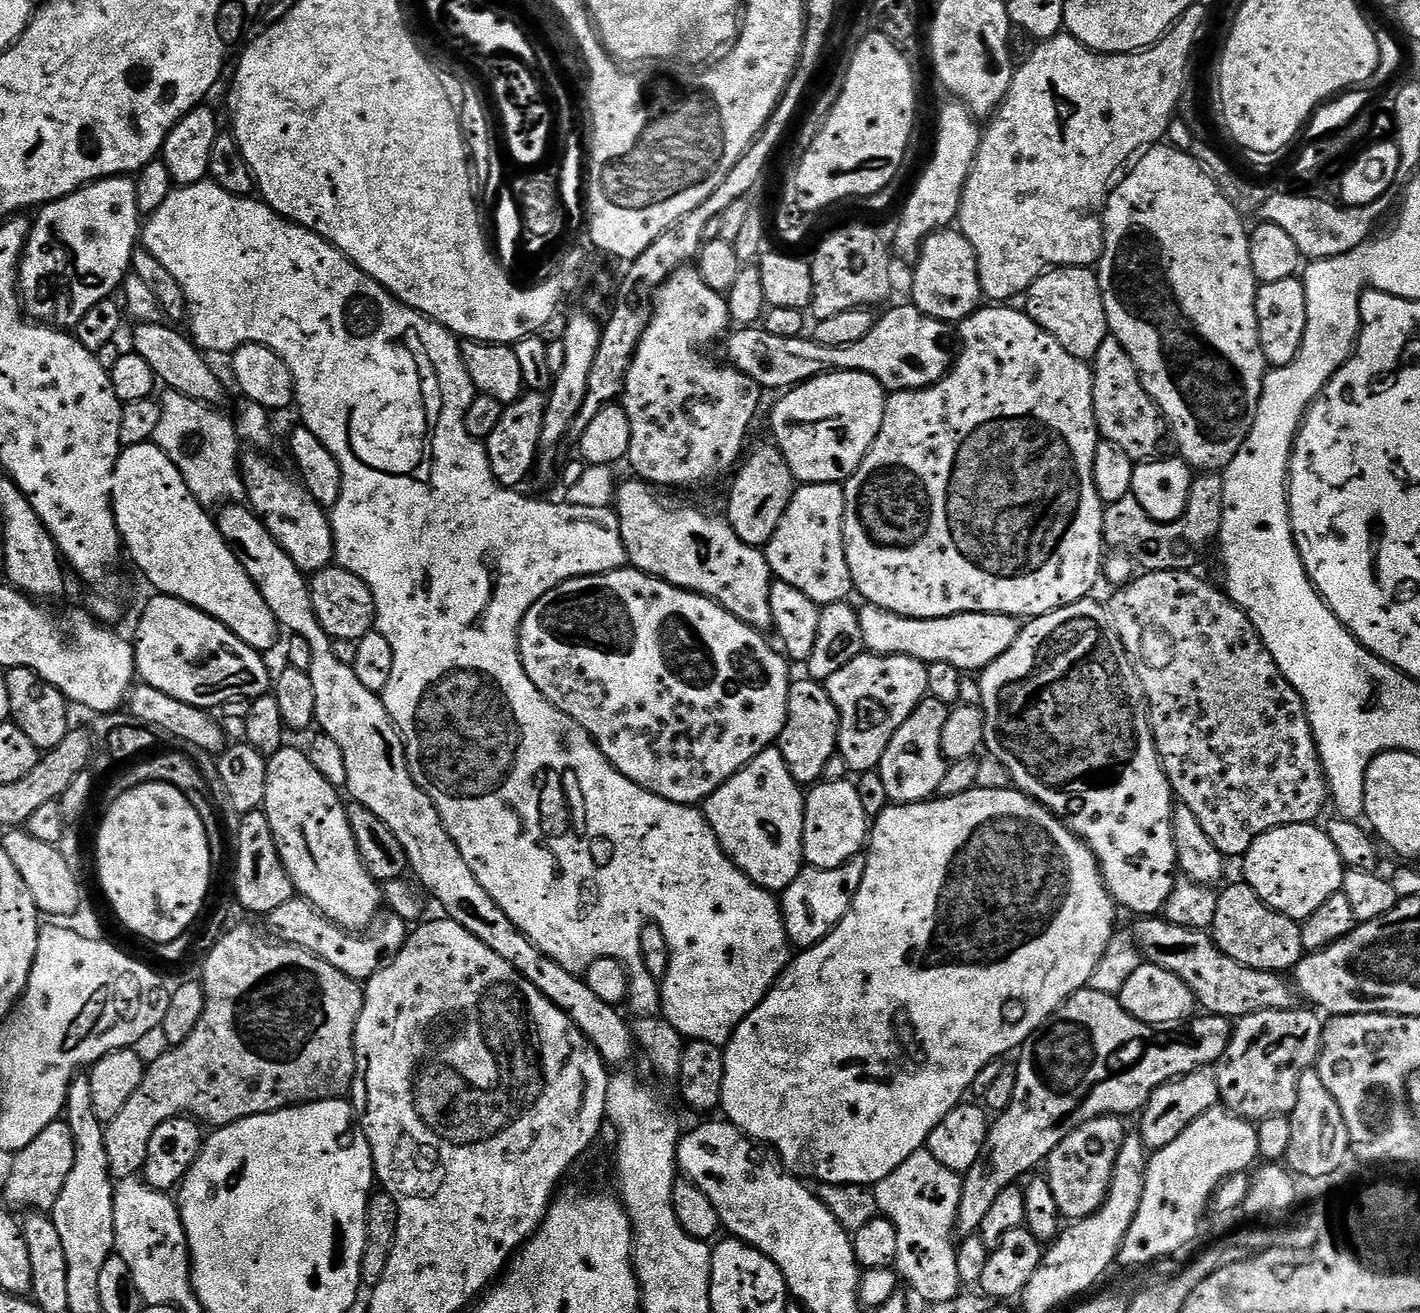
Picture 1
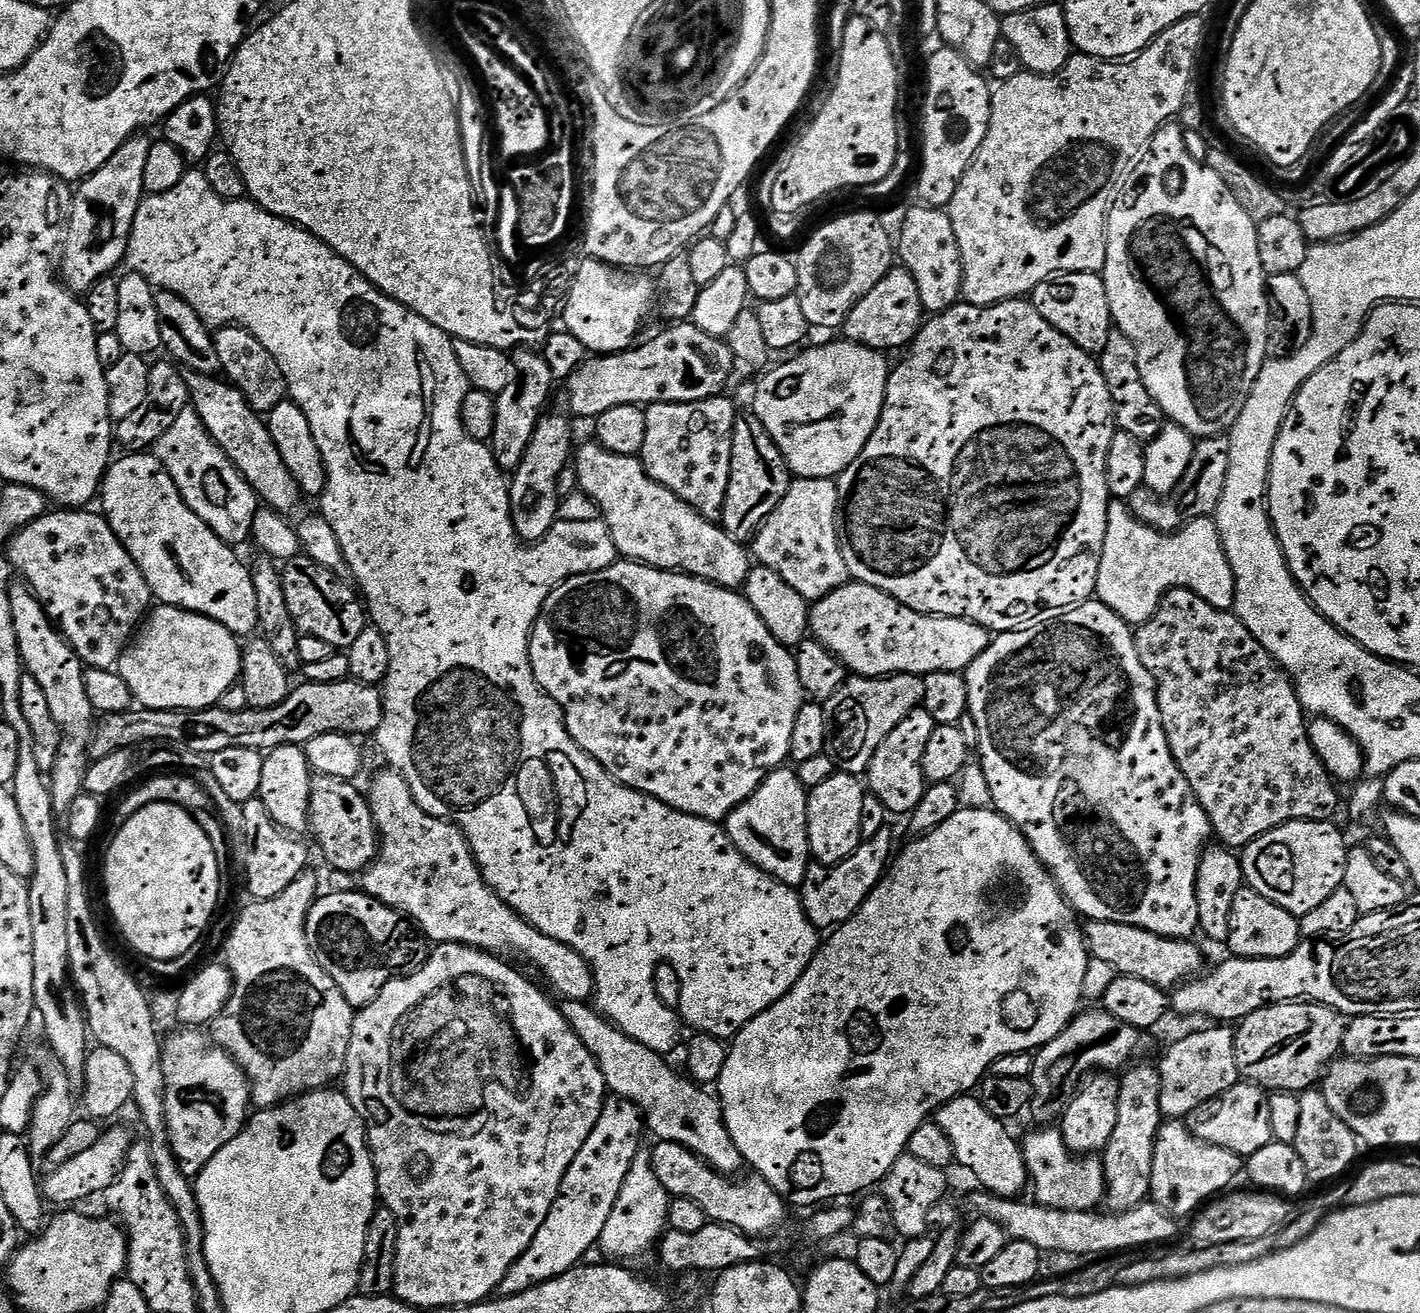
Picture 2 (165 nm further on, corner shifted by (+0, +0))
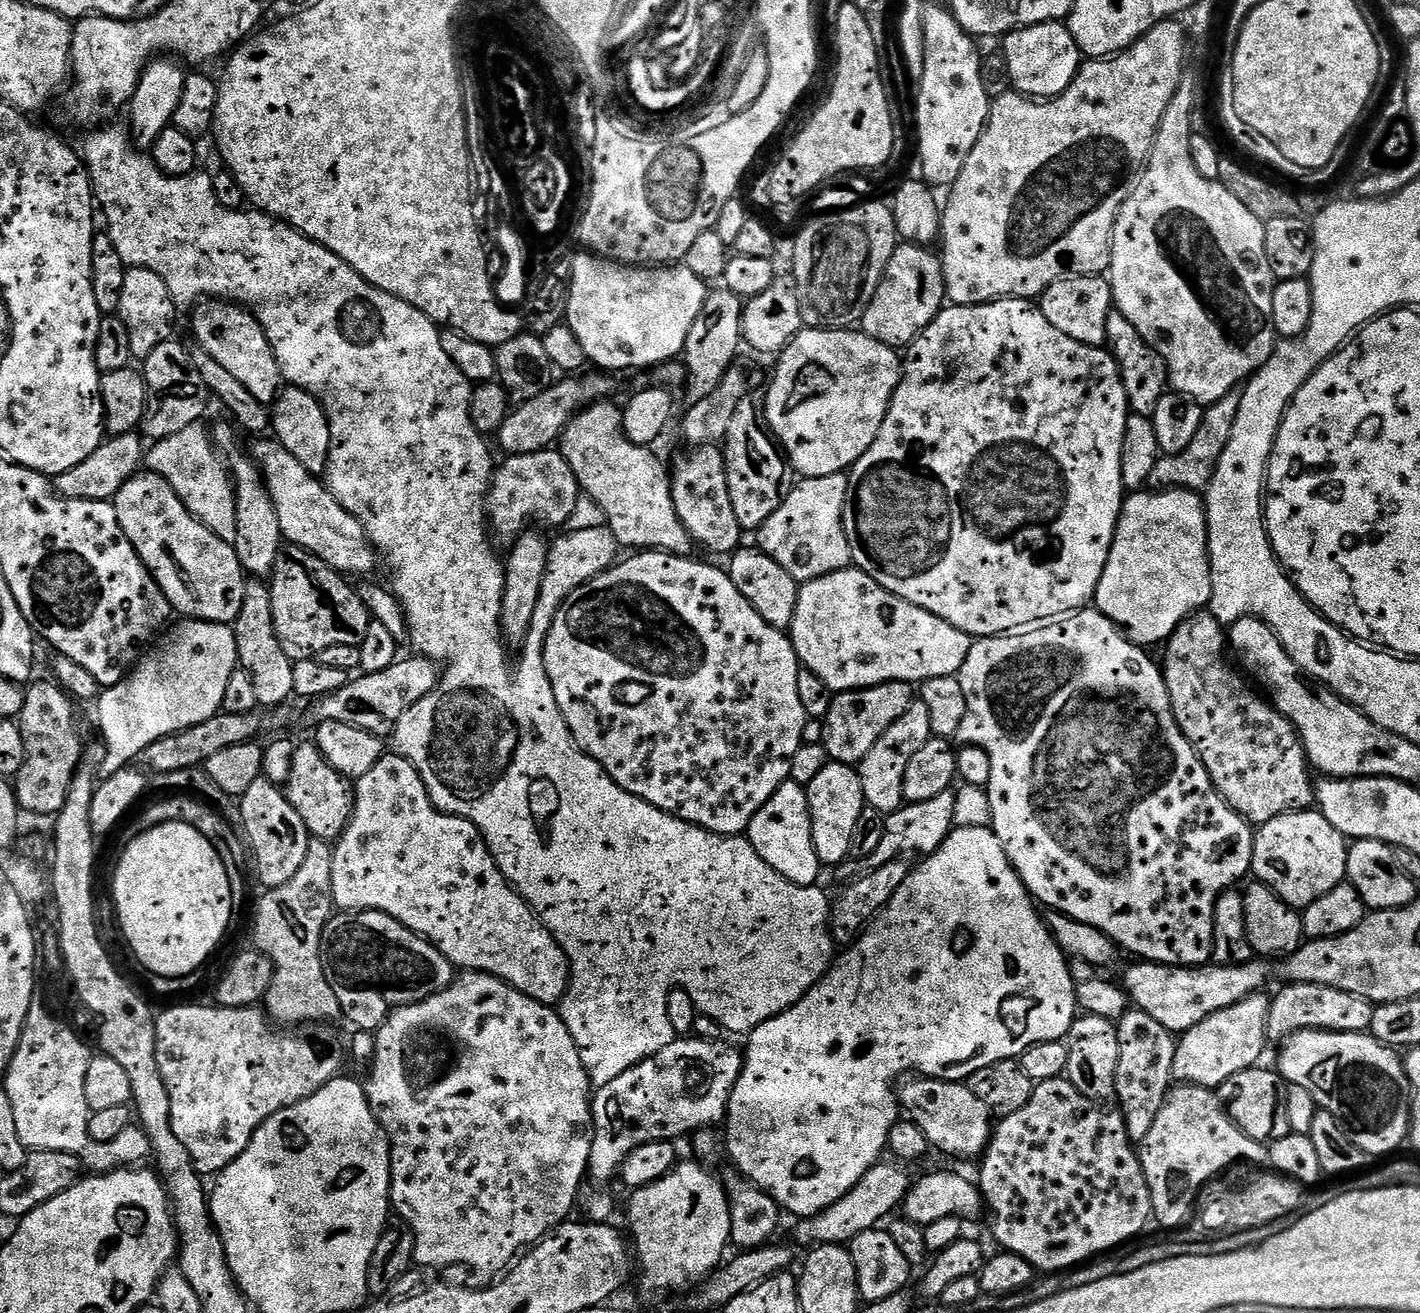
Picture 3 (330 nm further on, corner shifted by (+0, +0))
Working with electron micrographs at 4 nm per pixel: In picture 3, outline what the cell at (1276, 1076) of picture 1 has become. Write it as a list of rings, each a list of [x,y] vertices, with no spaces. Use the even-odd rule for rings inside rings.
[[[1288,984],[1268,1006],[1268,1038],[1272,1042],[1283,1042],[1295,1032],[1307,1028],[1323,1032],[1368,1032],[1372,1027],[1374,1006],[1358,994],[1346,994],[1321,984]]]

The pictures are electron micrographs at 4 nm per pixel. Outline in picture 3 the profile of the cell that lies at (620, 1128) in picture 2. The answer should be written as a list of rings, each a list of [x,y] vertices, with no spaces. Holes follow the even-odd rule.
[[[677,1038],[666,1050],[658,1050],[658,1054],[626,1070],[626,1074],[618,1074],[614,1082],[595,1089],[594,1142],[588,1163],[591,1179],[615,1177],[630,1153],[638,1146],[646,1146],[646,1142],[676,1142],[679,1136],[687,1137],[707,1126],[716,1126],[712,1124],[727,1117],[732,1091],[744,1069],[744,1054],[726,1041]]]

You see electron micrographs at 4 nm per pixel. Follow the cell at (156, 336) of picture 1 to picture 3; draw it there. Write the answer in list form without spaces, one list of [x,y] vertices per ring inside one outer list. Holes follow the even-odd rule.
[[[260,438],[253,444],[256,445],[250,448],[250,455],[260,473],[264,475],[264,484],[268,487],[268,493],[274,502],[274,510],[278,514],[281,537],[291,547],[304,548],[341,574],[347,574],[349,577],[371,577],[368,575],[375,570],[376,564],[378,565],[378,553],[369,542],[366,530],[362,530],[358,518],[354,518],[354,514],[350,514],[338,502],[338,498],[334,498],[327,483],[321,477],[312,476],[310,470],[306,470],[306,466],[302,466],[302,462],[298,462],[298,458],[294,458],[294,454],[290,454],[290,450],[286,450],[282,445],[276,443],[275,439]]]

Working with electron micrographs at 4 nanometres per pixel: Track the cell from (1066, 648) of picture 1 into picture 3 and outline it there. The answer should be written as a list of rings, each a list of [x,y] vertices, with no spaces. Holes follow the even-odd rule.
[[[1089,606],[1079,612],[1071,613],[1063,618],[1057,618],[1051,622],[1045,622],[1039,626],[1033,626],[1027,630],[1013,632],[1006,636],[981,636],[973,643],[970,654],[966,654],[966,662],[960,667],[958,673],[962,682],[962,690],[966,694],[966,718],[962,722],[958,733],[959,743],[964,746],[981,748],[986,750],[990,758],[990,782],[988,783],[988,797],[992,803],[991,829],[996,833],[996,837],[1002,842],[1002,850],[1006,850],[1006,858],[1012,864],[1012,869],[1022,878],[1022,882],[1028,887],[1028,893],[1032,895],[1033,901],[1039,902],[1045,909],[1053,912],[1061,912],[1078,922],[1086,922],[1086,926],[1094,926],[1102,930],[1121,949],[1133,952],[1133,957],[1144,962],[1153,964],[1174,964],[1177,966],[1203,966],[1212,959],[1212,943],[1214,942],[1214,910],[1216,903],[1222,893],[1235,889],[1236,884],[1244,875],[1252,872],[1252,855],[1254,854],[1253,825],[1243,820],[1226,801],[1222,794],[1214,786],[1206,766],[1200,761],[1200,755],[1194,750],[1194,746],[1182,732],[1179,722],[1176,719],[1176,711],[1172,708],[1170,694],[1166,690],[1164,674],[1159,663],[1152,664],[1152,660],[1147,656],[1145,649],[1141,645],[1133,644],[1121,629],[1113,624],[1110,618],[1106,618],[1095,607]],[[1036,712],[1040,712],[1040,749],[1036,752]]]

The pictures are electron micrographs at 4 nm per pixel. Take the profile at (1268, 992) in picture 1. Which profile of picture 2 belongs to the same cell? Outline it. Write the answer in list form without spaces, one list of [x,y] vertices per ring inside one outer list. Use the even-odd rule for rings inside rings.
[[[1105,920],[1087,921],[1083,929],[1084,941],[1088,943],[1089,957],[1099,958],[1101,962],[1114,966],[1119,975],[1142,978],[1142,982],[1150,982],[1150,986],[1158,986],[1165,990],[1175,989],[1193,979],[1204,964],[1203,958],[1200,957],[1199,946],[1192,944],[1196,942],[1191,939],[1179,940],[1169,936],[1159,936],[1133,924]]]

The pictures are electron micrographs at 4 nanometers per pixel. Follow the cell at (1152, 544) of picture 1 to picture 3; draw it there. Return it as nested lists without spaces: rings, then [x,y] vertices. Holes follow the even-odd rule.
[[[1239,391],[1226,394],[1217,404],[1209,404],[1204,408],[1202,426],[1198,430],[1196,440],[1173,456],[1161,455],[1158,466],[1150,473],[1147,487],[1154,492],[1167,492],[1169,488],[1186,488],[1190,492],[1203,493],[1208,483],[1214,478],[1218,470],[1218,462],[1234,434],[1234,422],[1238,422],[1238,410],[1240,409]]]

